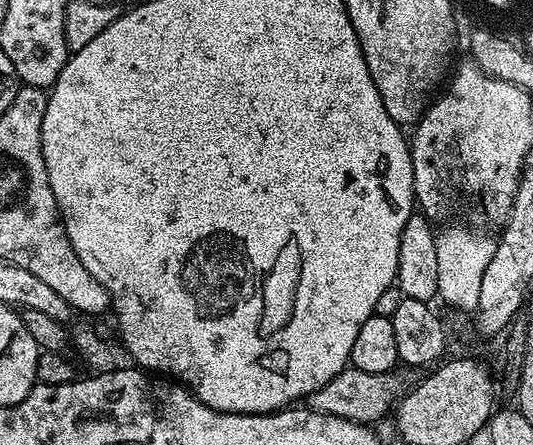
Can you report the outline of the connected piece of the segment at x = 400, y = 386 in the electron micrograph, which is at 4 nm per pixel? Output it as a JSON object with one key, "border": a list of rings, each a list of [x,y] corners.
{"border":[[[347,366],[336,378],[332,378],[330,382],[313,393],[310,397],[310,404],[315,411],[368,426],[376,424],[376,421],[382,419],[389,410],[391,413],[398,400],[406,395],[415,382],[415,373],[404,368],[398,368],[393,372],[385,372],[384,374],[371,374],[368,371]]]}

